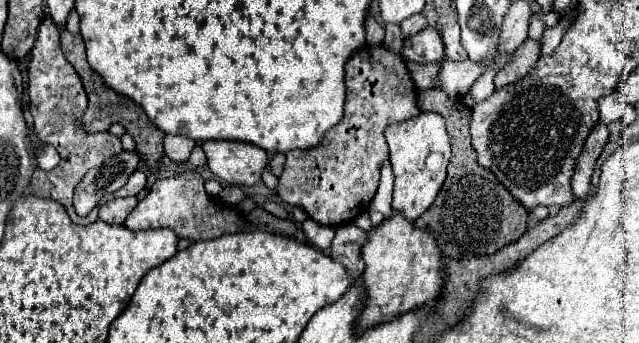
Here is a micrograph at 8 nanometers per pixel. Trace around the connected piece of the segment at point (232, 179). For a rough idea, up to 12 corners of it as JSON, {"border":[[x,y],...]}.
{"border":[[205,141],[211,173],[229,185],[259,183],[261,147]]}

